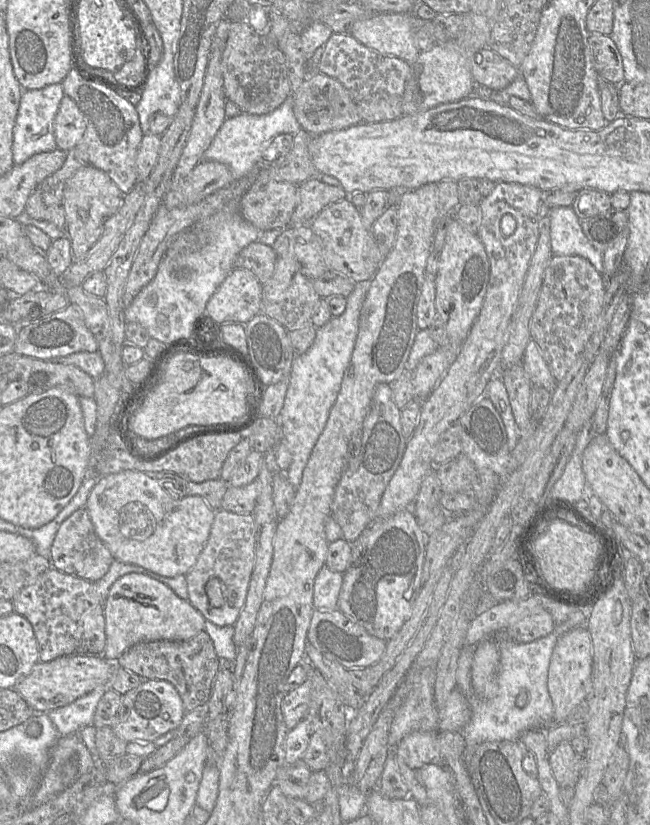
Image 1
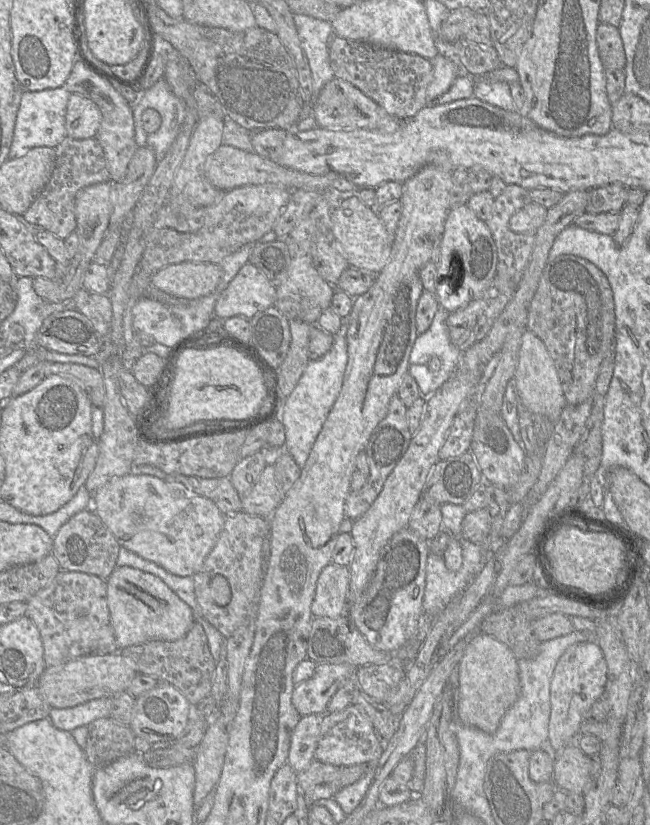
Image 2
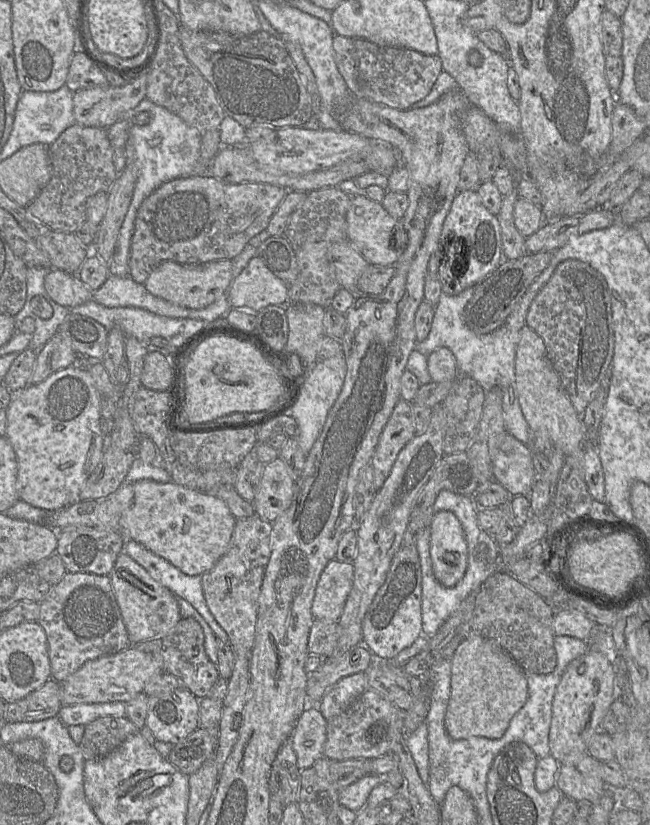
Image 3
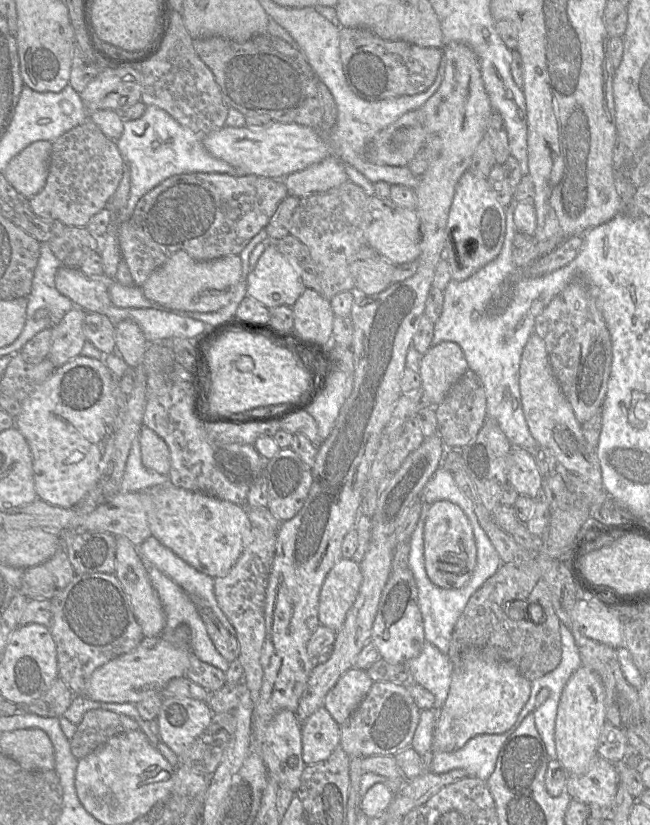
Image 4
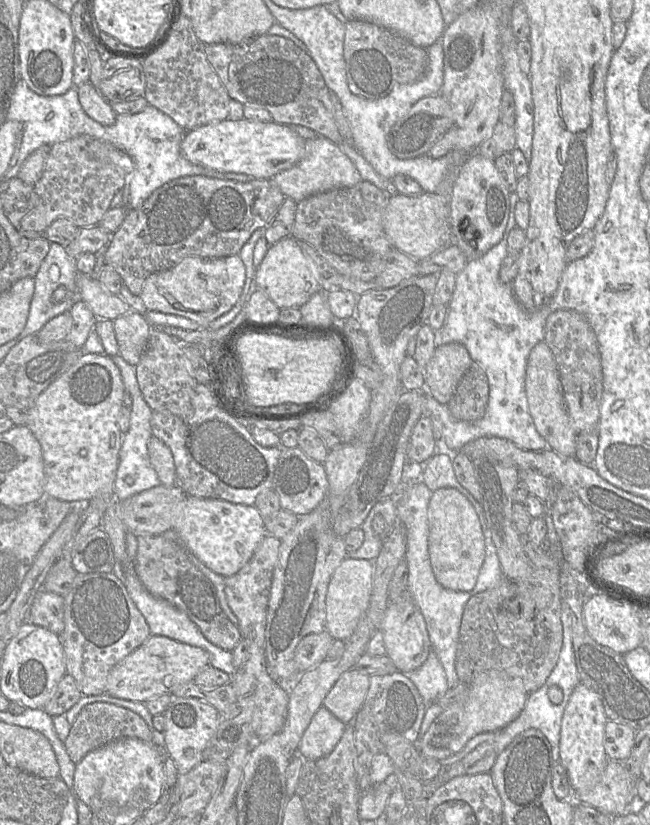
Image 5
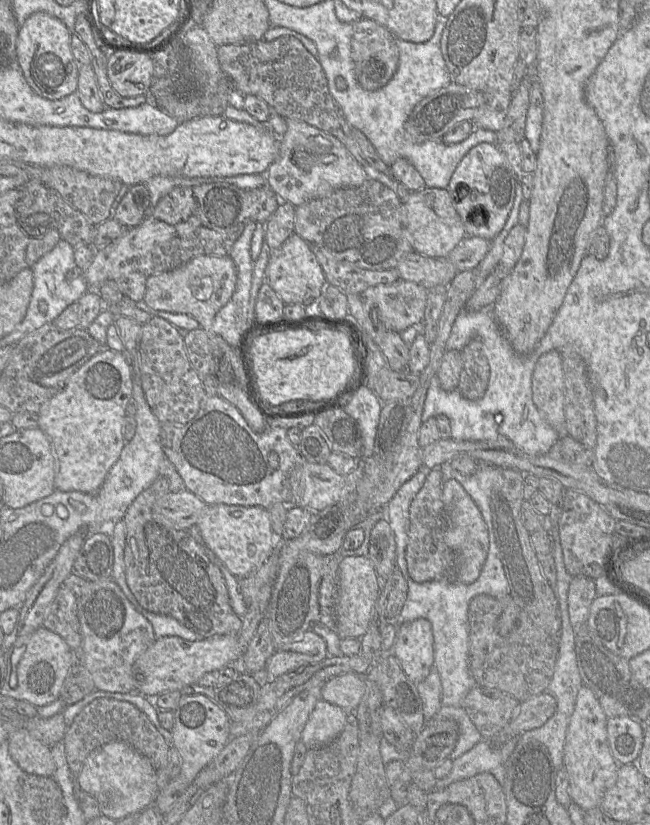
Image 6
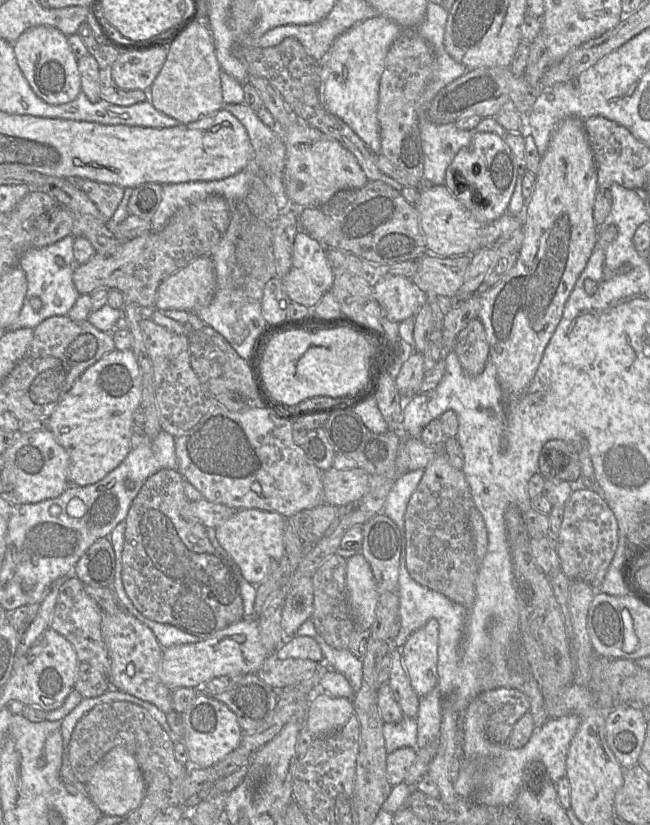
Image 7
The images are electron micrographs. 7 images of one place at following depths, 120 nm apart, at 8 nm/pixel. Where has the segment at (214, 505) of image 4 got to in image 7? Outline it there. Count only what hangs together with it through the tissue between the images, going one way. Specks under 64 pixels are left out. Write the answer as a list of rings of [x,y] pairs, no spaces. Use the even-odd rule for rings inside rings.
[[[243,508],[236,510],[216,528],[216,538],[237,564],[243,578],[253,585],[258,585],[286,553],[284,523],[285,518],[277,512]]]

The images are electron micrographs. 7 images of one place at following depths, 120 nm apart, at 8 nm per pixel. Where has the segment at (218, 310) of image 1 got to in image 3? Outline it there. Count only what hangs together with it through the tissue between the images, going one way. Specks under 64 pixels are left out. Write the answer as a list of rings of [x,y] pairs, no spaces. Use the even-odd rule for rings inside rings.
[[[253,257],[233,279],[228,291],[231,308],[260,311],[269,305],[288,303],[288,285],[276,277],[258,257]]]

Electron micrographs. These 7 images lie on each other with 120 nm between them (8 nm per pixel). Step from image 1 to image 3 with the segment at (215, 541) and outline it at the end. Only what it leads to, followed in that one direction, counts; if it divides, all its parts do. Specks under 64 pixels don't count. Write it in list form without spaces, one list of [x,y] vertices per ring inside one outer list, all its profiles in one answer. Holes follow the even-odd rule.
[[[257,515],[236,520],[225,553],[214,567],[201,575],[207,607],[226,632],[233,651],[250,657],[256,634],[259,596],[266,566],[271,555],[272,524]]]

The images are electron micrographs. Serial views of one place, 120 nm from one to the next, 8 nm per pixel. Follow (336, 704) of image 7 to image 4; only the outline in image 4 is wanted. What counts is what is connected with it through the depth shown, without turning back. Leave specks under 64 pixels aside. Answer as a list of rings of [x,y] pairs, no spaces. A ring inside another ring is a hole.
[[[324,707],[318,708],[301,724],[304,764],[312,765],[327,759],[339,741],[340,725]]]

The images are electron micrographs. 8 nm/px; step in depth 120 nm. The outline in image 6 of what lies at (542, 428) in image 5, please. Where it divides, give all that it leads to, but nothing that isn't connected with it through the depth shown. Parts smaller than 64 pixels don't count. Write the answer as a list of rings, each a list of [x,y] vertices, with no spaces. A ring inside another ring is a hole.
[[[558,351],[543,353],[532,373],[532,400],[542,418],[560,436],[566,436],[565,376]]]

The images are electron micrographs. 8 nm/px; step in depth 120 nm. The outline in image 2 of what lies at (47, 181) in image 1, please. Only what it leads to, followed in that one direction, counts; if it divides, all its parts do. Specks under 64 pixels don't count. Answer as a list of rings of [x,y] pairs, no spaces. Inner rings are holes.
[[[66,136],[65,139],[55,147],[55,153],[55,166],[49,181],[23,216],[28,222],[41,226],[44,230],[51,232],[58,238],[65,239],[76,229],[75,196],[77,192],[89,185],[108,182],[110,181],[110,176],[103,149],[96,137],[73,139]]]

